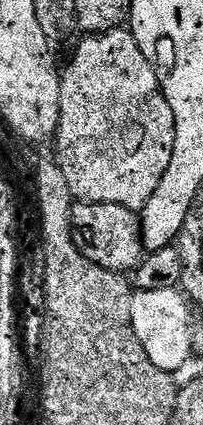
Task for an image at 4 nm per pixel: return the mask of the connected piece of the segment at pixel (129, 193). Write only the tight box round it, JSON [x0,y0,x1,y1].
[56,29,176,212]

